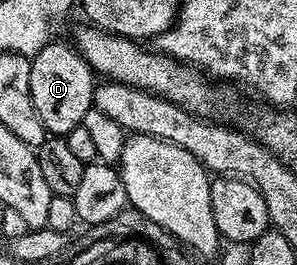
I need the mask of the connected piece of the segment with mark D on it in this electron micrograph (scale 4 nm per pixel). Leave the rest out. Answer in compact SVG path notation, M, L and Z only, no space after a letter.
M50 41L43 50L31 59L31 101L39 121L53 137L63 137L71 129L82 126L85 115L93 110L95 72L82 57L76 46Z

